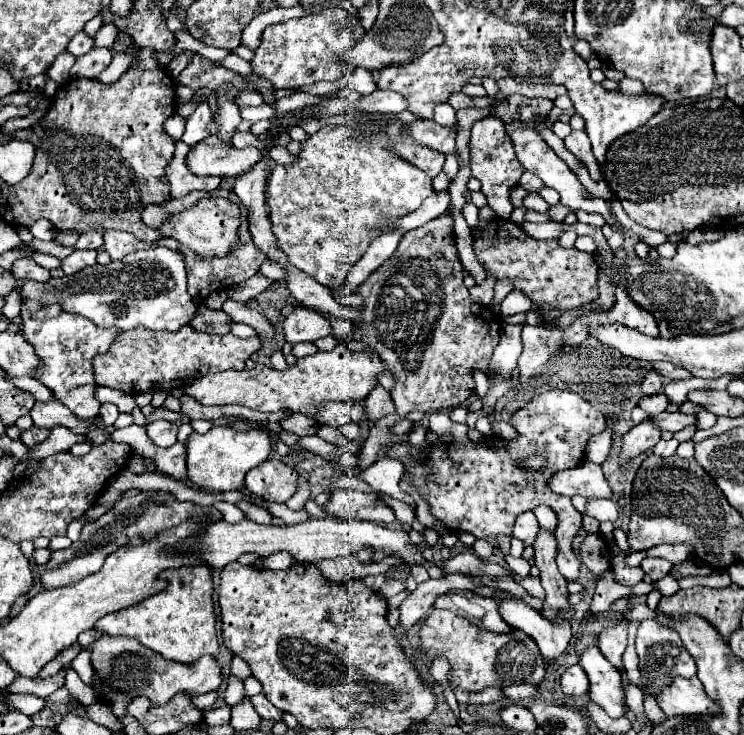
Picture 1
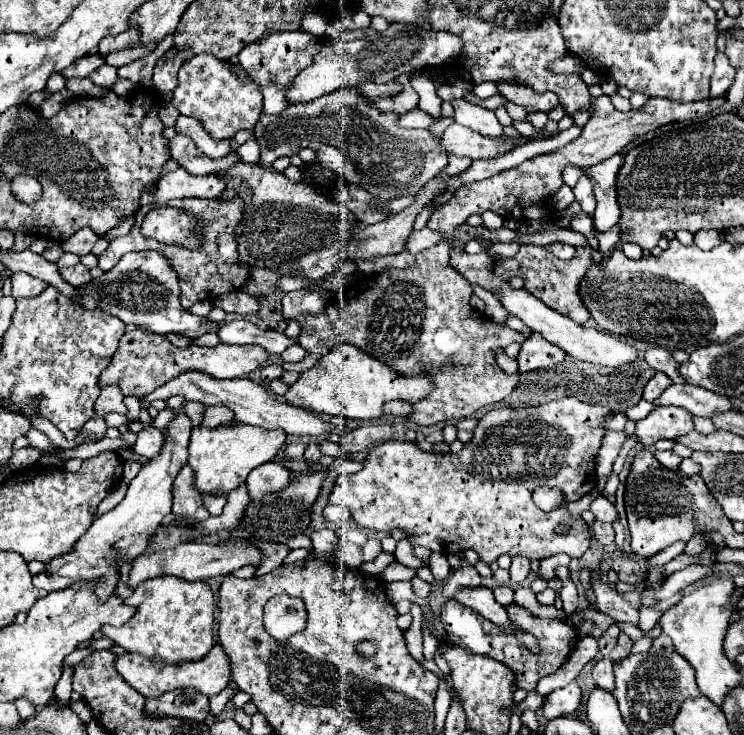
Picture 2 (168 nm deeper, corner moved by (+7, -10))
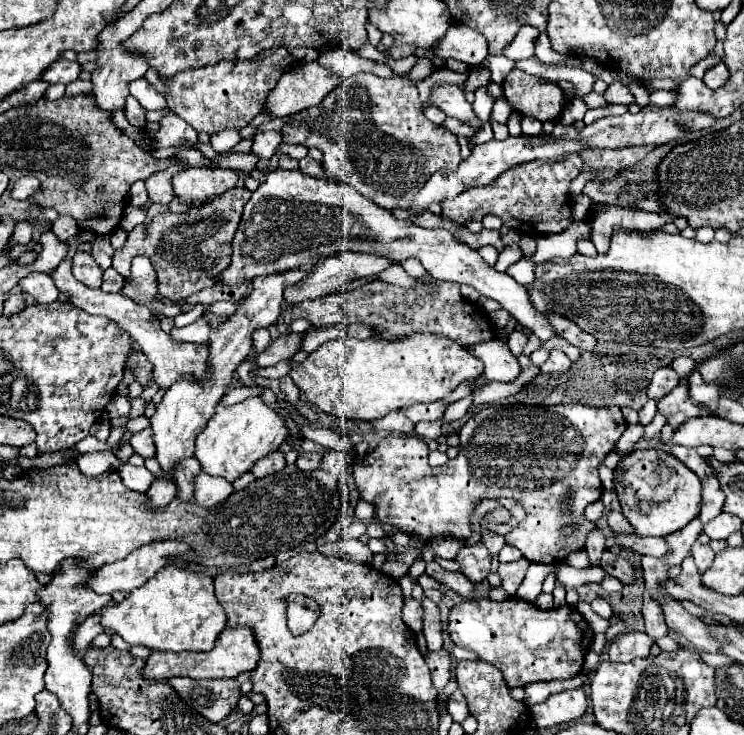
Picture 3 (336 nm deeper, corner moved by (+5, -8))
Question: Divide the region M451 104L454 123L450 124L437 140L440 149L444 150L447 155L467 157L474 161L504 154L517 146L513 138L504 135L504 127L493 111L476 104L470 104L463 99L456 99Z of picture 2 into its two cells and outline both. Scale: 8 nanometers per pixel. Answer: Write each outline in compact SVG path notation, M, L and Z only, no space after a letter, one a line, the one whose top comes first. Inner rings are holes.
M456 99L451 104L453 119L458 124L467 126L487 138L504 139L504 127L493 111L476 104L470 104L463 99Z
M455 121L443 133L437 142L444 153L467 157L472 161L492 158L517 146L511 137L505 136L504 139L487 138Z

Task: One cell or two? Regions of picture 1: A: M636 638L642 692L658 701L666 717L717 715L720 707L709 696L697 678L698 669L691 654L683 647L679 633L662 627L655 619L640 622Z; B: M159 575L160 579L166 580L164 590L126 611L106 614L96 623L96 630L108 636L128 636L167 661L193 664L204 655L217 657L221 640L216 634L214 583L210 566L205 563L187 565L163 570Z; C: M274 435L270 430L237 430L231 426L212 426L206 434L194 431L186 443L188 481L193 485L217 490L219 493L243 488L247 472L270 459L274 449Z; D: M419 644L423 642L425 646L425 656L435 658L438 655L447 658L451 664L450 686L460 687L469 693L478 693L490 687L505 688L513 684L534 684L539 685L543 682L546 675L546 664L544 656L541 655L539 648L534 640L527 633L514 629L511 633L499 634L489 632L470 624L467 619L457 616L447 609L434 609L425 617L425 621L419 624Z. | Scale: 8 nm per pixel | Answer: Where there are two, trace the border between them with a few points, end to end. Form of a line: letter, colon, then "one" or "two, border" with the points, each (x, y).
A: two, border (695, 676), (678, 676), (657, 695), (658, 700)
B: one
C: one
D: one

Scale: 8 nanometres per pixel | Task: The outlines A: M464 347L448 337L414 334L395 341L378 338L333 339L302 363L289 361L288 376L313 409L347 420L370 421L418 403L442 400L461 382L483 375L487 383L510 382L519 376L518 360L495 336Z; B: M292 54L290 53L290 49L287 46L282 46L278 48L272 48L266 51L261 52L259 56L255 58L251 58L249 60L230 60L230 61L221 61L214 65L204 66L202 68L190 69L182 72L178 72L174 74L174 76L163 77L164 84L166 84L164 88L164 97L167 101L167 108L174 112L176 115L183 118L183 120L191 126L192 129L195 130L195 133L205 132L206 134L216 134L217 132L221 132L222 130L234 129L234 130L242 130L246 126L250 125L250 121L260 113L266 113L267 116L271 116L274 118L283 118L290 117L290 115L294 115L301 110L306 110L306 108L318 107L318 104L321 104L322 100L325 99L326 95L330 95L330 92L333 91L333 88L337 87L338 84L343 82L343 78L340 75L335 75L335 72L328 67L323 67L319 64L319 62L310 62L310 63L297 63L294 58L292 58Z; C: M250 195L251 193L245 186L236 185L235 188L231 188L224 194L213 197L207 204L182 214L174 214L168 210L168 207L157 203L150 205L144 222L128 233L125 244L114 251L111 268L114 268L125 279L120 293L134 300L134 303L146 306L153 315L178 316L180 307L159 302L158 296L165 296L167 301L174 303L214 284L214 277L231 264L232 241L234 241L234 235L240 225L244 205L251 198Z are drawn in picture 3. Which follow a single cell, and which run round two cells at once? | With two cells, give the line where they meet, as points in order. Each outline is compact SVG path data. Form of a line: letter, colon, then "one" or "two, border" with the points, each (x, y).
A: two, border (468, 347), (481, 361), (483, 374)
B: two, border (297, 64), (286, 71), (273, 85), (263, 101), (260, 109), (261, 112)
C: two, border (127, 281), (130, 275), (131, 261), (137, 255), (143, 255), (151, 262), (159, 294)

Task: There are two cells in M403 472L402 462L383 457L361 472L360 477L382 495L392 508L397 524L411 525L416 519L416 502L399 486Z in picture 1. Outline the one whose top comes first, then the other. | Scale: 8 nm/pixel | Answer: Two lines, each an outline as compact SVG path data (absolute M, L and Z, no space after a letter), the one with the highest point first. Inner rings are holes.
M383 457L376 460L374 464L361 472L360 477L365 480L374 491L381 495L390 496L393 500L398 500L408 504L410 510L416 513L416 502L413 497L403 492L399 486L404 467L402 462L393 458Z
M382 495L382 497L386 504L392 508L397 524L413 524L416 519L416 513L414 513L413 510L410 510L410 506L408 504L404 504L404 502L398 500L393 500L390 496Z

